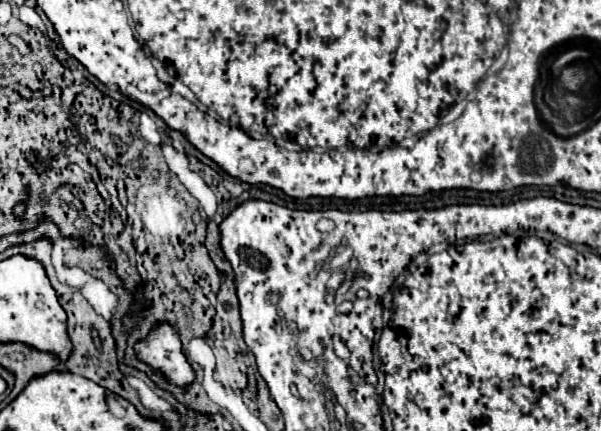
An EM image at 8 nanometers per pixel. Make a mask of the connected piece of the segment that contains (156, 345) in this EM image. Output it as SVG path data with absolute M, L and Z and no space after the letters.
M157 322L151 332L135 344L135 354L173 386L187 388L195 380L195 370L183 352L179 332L169 322Z

